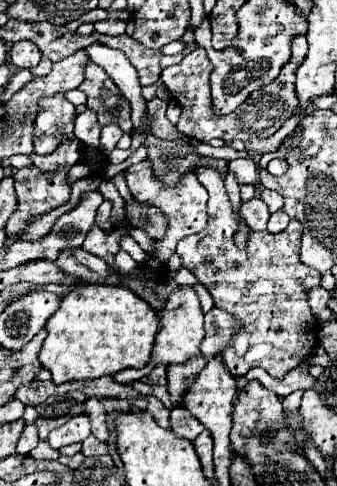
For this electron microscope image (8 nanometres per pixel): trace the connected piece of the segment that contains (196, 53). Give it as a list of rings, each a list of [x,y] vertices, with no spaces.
[[[199,46],[183,56],[183,60],[179,64],[167,67],[167,70],[161,71],[161,80],[165,84],[165,88],[171,92],[171,96],[179,102],[181,106],[181,116],[177,122],[177,130],[189,138],[195,138],[199,142],[209,142],[213,138],[221,138],[225,142],[231,142],[235,138],[247,142],[253,138],[269,138],[273,136],[285,120],[291,118],[293,108],[297,106],[297,98],[295,98],[295,72],[301,60],[291,60],[281,74],[277,76],[277,80],[273,80],[271,84],[263,86],[261,90],[255,90],[241,106],[237,106],[235,112],[231,114],[217,114],[212,108],[210,75],[213,70],[211,62],[207,57],[206,51]]]

